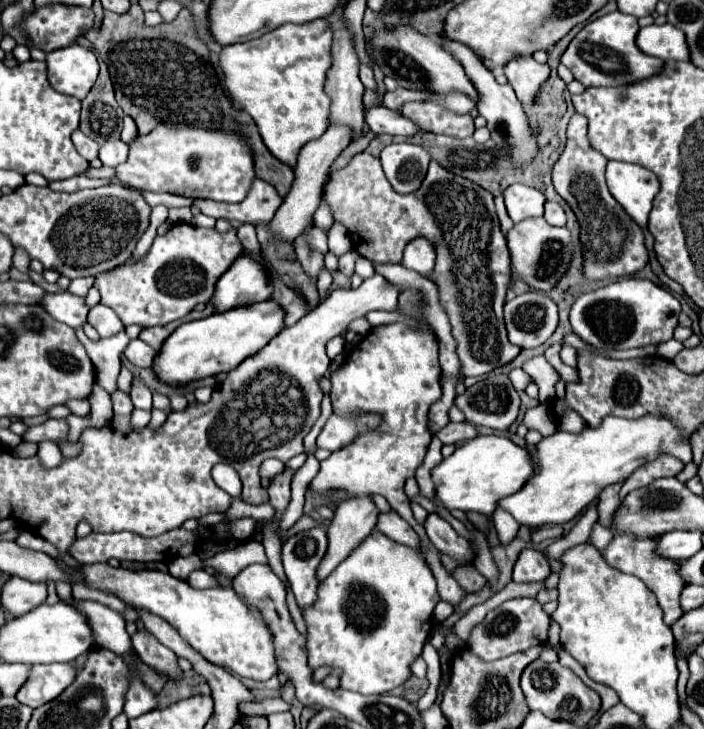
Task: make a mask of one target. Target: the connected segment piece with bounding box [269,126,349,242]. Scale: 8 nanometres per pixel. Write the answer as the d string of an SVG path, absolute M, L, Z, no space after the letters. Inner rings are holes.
M329 126L321 138L311 140L301 148L301 152L297 156L297 164L293 168L295 180L291 184L291 190L287 192L283 204L279 206L275 218L269 224L273 238L275 240L279 238L277 242L293 242L299 234L303 234L313 224L313 214L321 204L323 184L329 176L329 170L331 170L335 158L341 154L343 148L347 148L347 144L349 144L349 130L341 128L341 126Z

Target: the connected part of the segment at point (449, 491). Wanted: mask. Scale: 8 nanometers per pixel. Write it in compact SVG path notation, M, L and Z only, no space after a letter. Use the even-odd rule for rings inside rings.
M477 436L459 446L449 458L443 458L431 472L439 502L447 510L479 512L491 516L497 500L517 492L533 474L527 452L503 436Z

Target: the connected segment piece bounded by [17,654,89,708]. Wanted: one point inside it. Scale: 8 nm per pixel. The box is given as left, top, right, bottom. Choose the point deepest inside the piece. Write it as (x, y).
(46, 681)

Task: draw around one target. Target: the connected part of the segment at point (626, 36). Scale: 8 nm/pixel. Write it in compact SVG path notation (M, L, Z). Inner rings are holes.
M609 12L581 28L581 32L571 40L569 48L561 56L561 64L565 64L575 80L579 80L583 86L595 86L595 88L609 88L609 86L629 86L641 80L647 80L657 76L665 64L659 58L647 56L639 50L635 44L635 36L639 32L637 18L627 16L623 12Z

